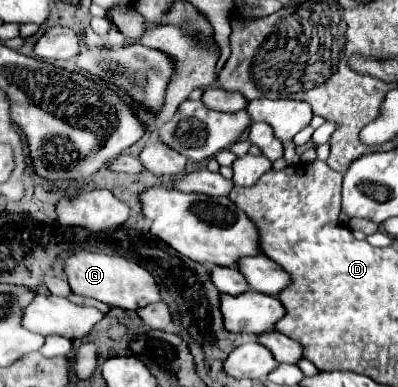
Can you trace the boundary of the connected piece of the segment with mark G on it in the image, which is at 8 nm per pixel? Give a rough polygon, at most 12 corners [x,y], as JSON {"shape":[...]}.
{"shape":[[118,254],[64,260],[74,294],[112,308],[162,302],[158,280]]}

